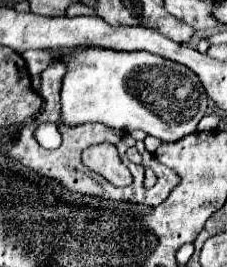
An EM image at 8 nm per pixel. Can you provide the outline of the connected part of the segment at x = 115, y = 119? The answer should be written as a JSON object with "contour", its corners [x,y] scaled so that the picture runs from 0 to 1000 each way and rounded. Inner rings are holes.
{"contour":[[[330,176],[313,199],[233,213],[216,191],[163,191],[163,199],[101,199],[101,221],[119,236],[119,266],[137,281],[163,281],[198,266],[233,236],[278,236],[295,251],[295,273],[278,288],[269,318],[269,461],[330,476],[357,461],[454,461],[471,476],[542,483],[542,491],[595,491],[621,483],[648,506],[700,513],[709,528],[789,528],[797,513],[859,498],[877,446],[912,423],[921,363],[885,318],[885,303],[859,288],[841,258],[815,243],[789,243],[771,228],[727,228],[718,213],[665,206],[648,191],[507,191],[463,176]]]}

